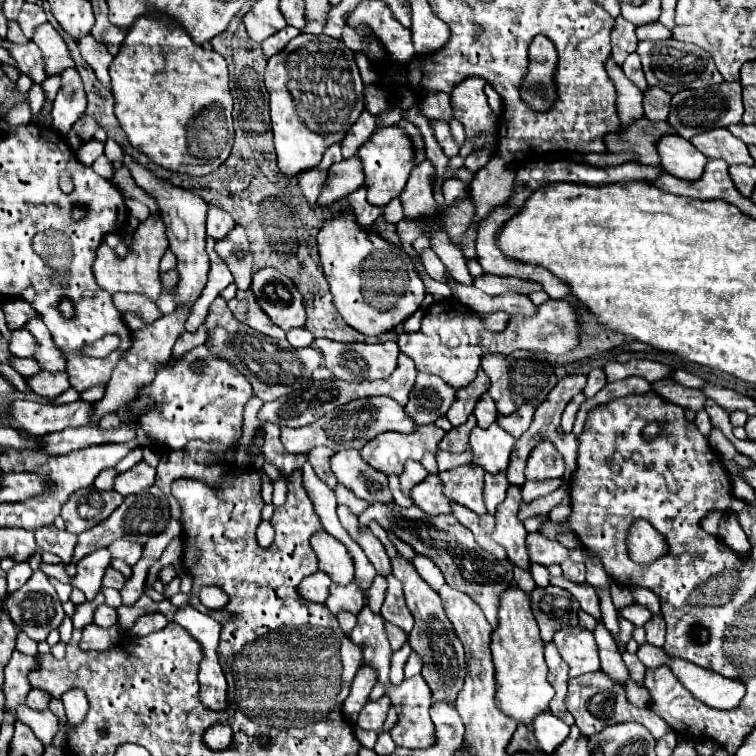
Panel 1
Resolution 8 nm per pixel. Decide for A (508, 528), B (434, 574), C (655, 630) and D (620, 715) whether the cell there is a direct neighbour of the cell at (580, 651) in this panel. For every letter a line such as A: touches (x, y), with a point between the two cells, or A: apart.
A: apart
B: apart
C: apart
D: touches (584, 673)

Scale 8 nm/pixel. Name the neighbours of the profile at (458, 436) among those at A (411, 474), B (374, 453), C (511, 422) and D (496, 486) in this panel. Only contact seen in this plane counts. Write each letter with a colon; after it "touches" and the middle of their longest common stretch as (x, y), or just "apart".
A: apart
B: touches (440, 441)
C: apart
D: apart

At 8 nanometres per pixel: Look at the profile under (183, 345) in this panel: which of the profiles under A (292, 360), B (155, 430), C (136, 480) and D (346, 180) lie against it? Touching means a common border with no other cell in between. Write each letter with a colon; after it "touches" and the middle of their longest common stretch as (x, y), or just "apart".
A: touches (206, 333)
B: touches (187, 353)
C: apart
D: apart

